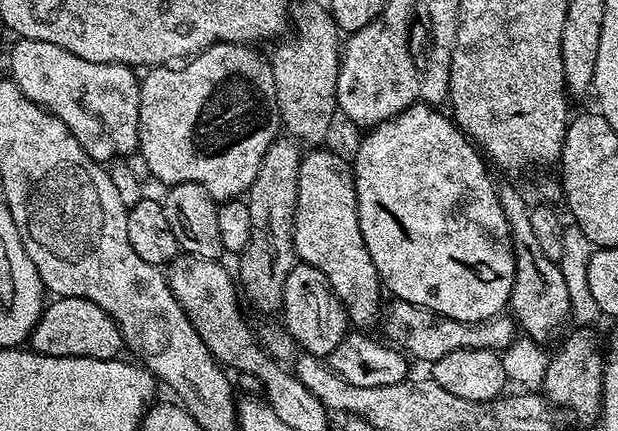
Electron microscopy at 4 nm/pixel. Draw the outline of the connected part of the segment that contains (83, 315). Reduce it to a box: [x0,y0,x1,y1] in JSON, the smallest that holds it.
[27,296,123,360]

